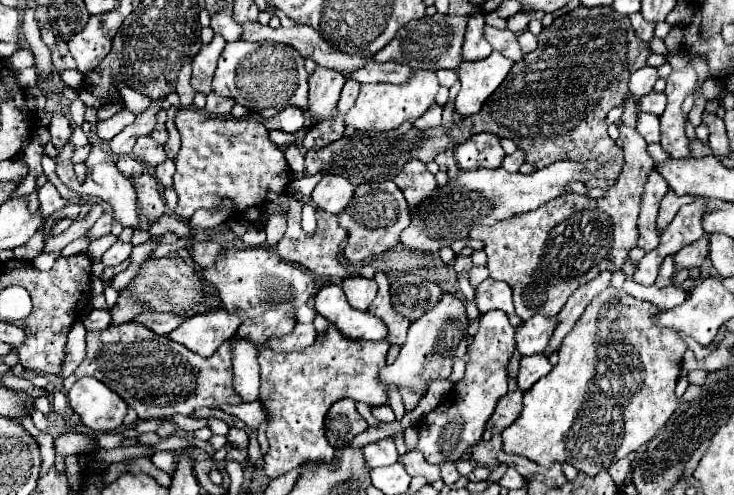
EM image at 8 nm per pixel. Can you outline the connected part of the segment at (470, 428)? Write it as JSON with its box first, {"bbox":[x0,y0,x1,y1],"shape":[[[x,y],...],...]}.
{"bbox":[417,311,515,463],"shape":[[[489,311],[479,319],[479,331],[473,343],[467,347],[467,371],[465,377],[451,389],[449,397],[433,409],[417,427],[417,451],[429,463],[457,461],[471,449],[485,431],[485,425],[497,405],[497,399],[507,393],[507,363],[515,351],[515,327],[511,327],[505,313]]]}

